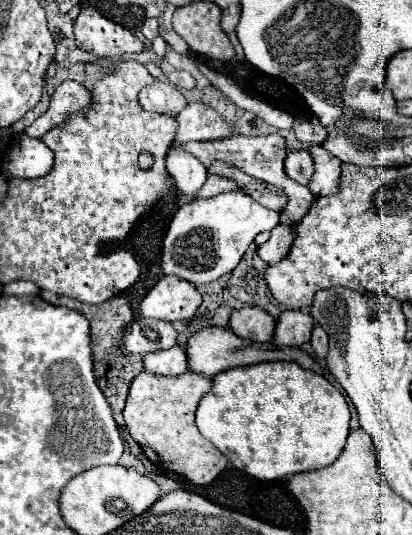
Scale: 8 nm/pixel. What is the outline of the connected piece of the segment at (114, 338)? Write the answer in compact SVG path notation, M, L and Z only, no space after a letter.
M41 291L41 297L45 301L49 301L51 305L63 305L63 307L69 307L69 309L77 309L79 313L85 313L85 317L89 317L91 329L93 329L93 357L95 357L97 381L99 381L101 391L105 393L105 397L107 397L107 401L109 401L109 405L113 409L113 417L115 417L115 421L119 425L121 437L125 439L125 429L123 429L125 427L125 423L123 423L125 399L127 399L129 385L131 385L133 377L137 377L143 371L141 357L127 353L125 347L123 347L123 333L133 321L133 311L131 311L131 305L129 305L127 297L125 295L117 295L117 297L111 297L109 301L103 301L99 305L79 303L79 301L73 301L69 297L59 297L59 295L47 293L47 291Z

